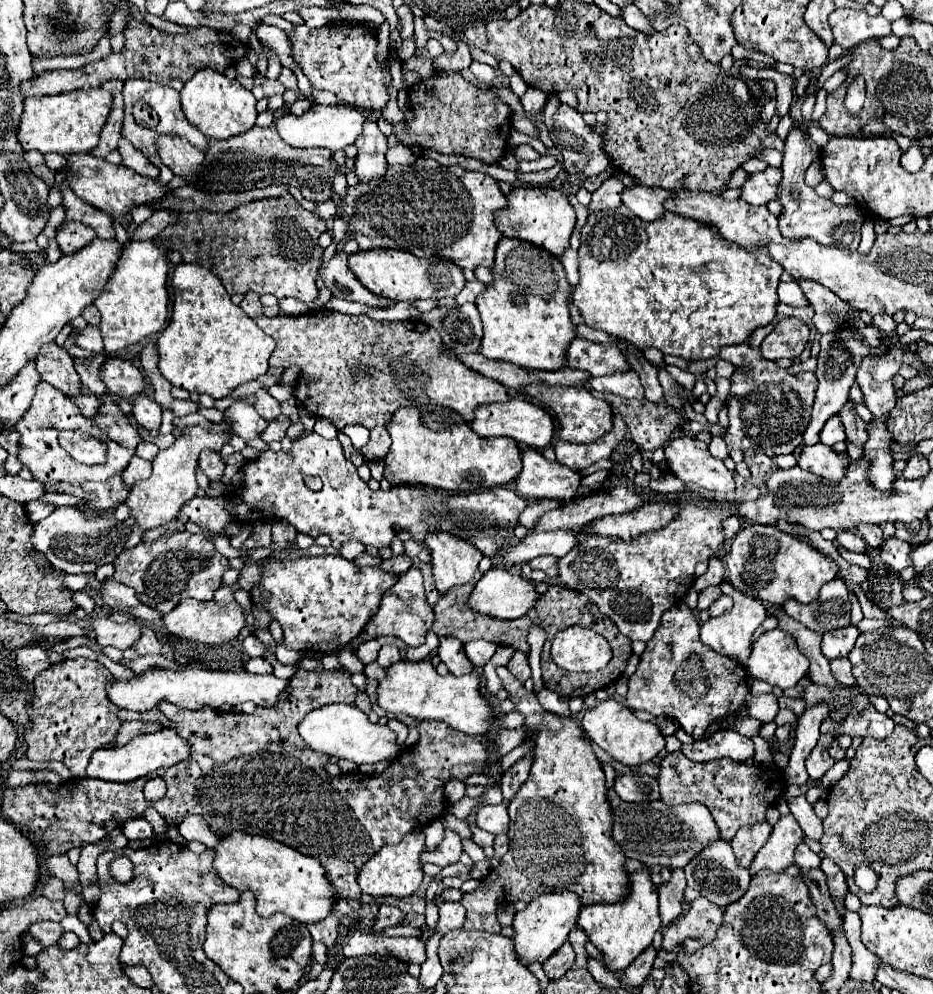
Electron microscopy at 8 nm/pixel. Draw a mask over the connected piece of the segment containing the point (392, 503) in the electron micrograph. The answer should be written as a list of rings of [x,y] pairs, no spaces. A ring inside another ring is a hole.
[[[305,433],[293,441],[289,453],[263,451],[243,467],[243,481],[227,499],[227,511],[239,523],[261,519],[285,519],[299,533],[319,537],[329,535],[337,543],[361,541],[371,547],[389,547],[397,529],[409,531],[415,541],[423,541],[431,531],[451,531],[469,539],[483,555],[493,557],[499,547],[511,543],[519,513],[527,501],[509,487],[493,487],[473,493],[447,493],[429,487],[397,485],[389,491],[371,491],[353,463],[343,455],[337,439],[329,441],[317,433]],[[305,475],[325,475],[323,489],[313,493],[305,487]]]

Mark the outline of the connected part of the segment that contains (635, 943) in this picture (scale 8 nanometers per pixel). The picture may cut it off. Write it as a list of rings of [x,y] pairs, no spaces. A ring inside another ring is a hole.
[[[645,865],[639,871],[629,873],[629,887],[633,887],[633,891],[623,901],[587,905],[579,913],[579,927],[585,929],[591,943],[603,951],[605,963],[611,971],[625,969],[643,949],[651,945],[655,933],[661,929],[657,885],[651,881],[651,873]]]

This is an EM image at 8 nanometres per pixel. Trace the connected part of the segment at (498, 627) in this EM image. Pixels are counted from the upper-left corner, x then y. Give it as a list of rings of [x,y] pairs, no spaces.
[[[465,583],[459,587],[451,587],[447,593],[441,595],[441,599],[435,605],[435,623],[433,623],[433,631],[437,635],[451,635],[457,637],[461,643],[469,643],[473,639],[485,639],[485,641],[493,641],[497,645],[509,645],[521,651],[529,651],[529,643],[527,643],[527,631],[531,625],[531,615],[525,615],[521,619],[515,621],[499,621],[499,619],[491,619],[487,615],[461,615],[463,605],[465,605],[465,597],[473,591],[475,583]]]

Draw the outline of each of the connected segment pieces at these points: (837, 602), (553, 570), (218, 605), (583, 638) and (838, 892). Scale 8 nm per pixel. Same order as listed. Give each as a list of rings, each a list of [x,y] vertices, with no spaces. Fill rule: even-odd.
[[[837,577],[821,589],[821,597],[817,601],[799,603],[795,599],[789,599],[787,603],[783,603],[783,611],[789,617],[803,623],[807,629],[817,633],[841,629],[849,625],[851,615],[849,591],[845,583]]]
[[[547,555],[547,557],[535,557],[533,561],[529,561],[531,569],[541,569],[541,571],[545,571],[549,579],[555,579],[555,577],[557,577],[557,567],[555,567],[555,563],[557,563],[557,557],[551,557],[551,555]]]
[[[219,587],[211,601],[181,599],[181,603],[173,611],[163,615],[163,623],[175,637],[211,645],[211,643],[233,641],[239,635],[239,631],[245,627],[245,617],[243,617],[241,605],[233,597],[233,591],[229,587]]]
[[[572,626],[555,635],[551,641],[551,657],[561,669],[595,673],[611,661],[611,647],[593,629]]]
[[[821,859],[821,869],[823,869],[823,873],[825,873],[825,877],[827,877],[827,883],[829,883],[829,891],[833,893],[833,897],[835,897],[835,905],[837,905],[837,911],[839,911],[839,915],[843,913],[843,897],[845,897],[845,893],[847,893],[847,883],[845,883],[845,875],[843,875],[843,871],[835,865],[835,863],[831,863],[831,859]]]

